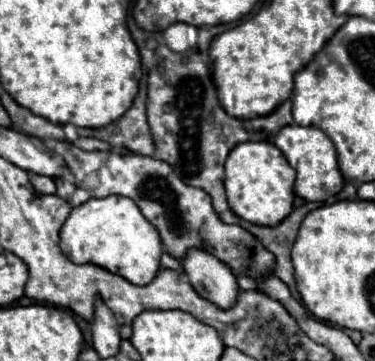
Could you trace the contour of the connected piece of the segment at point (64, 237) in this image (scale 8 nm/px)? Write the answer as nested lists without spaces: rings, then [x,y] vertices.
[[[108,195],[102,199],[88,199],[86,203],[74,207],[70,211],[68,219],[64,221],[64,225],[60,229],[60,249],[72,263],[78,263],[78,265],[94,263],[94,265],[100,265],[100,267],[128,279],[134,285],[148,285],[160,269],[162,241],[160,241],[156,227],[140,213],[138,205],[132,199],[120,197],[120,195]]]

